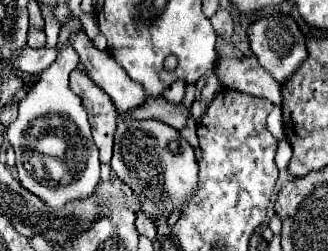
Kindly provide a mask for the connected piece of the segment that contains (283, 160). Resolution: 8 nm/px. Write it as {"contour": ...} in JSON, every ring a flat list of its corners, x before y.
{"contour":[[280,140,278,142,278,152,276,152,276,166,280,170,284,170,290,162,290,156,292,156,292,150,290,150,290,142,288,140]]}

